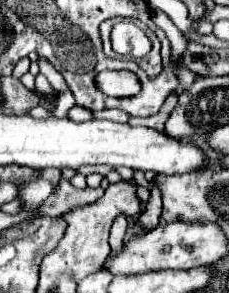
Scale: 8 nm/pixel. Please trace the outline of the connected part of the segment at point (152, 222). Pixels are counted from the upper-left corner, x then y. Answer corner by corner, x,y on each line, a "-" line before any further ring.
154,187
152,193
150,193
150,199
148,199
146,207
144,207
144,211
138,215
140,227
142,227
144,231
156,227
156,225
160,223
160,213
162,213
162,199
160,199
158,187

